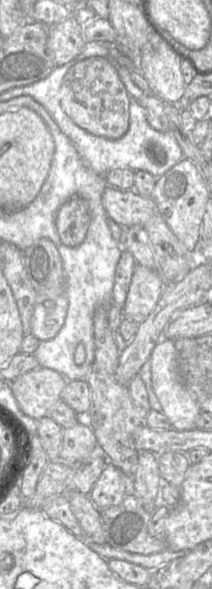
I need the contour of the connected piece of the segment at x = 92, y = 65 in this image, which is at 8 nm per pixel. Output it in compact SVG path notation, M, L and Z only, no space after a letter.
M90 57L72 66L62 80L59 100L66 115L93 135L116 140L129 129L129 93L107 58Z

